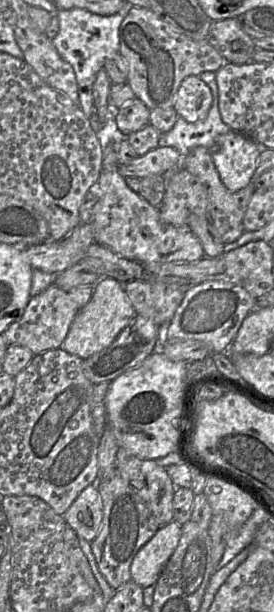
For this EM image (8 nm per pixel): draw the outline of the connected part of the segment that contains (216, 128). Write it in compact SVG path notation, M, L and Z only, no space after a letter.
M206 71L199 74L198 77L209 86L212 93L212 106L207 117L196 122L187 122L178 116L173 128L161 134L159 140L159 146L176 149L182 158L197 146L204 146L213 152L216 139L231 131L220 115L216 74Z

